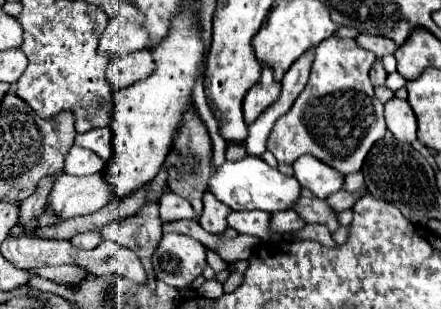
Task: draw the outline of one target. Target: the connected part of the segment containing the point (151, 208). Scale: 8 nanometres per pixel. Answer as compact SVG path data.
M150 202L142 206L142 210L134 216L128 216L124 220L114 220L112 224L96 228L102 240L114 240L126 248L132 248L142 258L142 264L148 272L148 284L156 280L150 264L150 254L162 236L162 220L158 208L160 208L158 202Z

